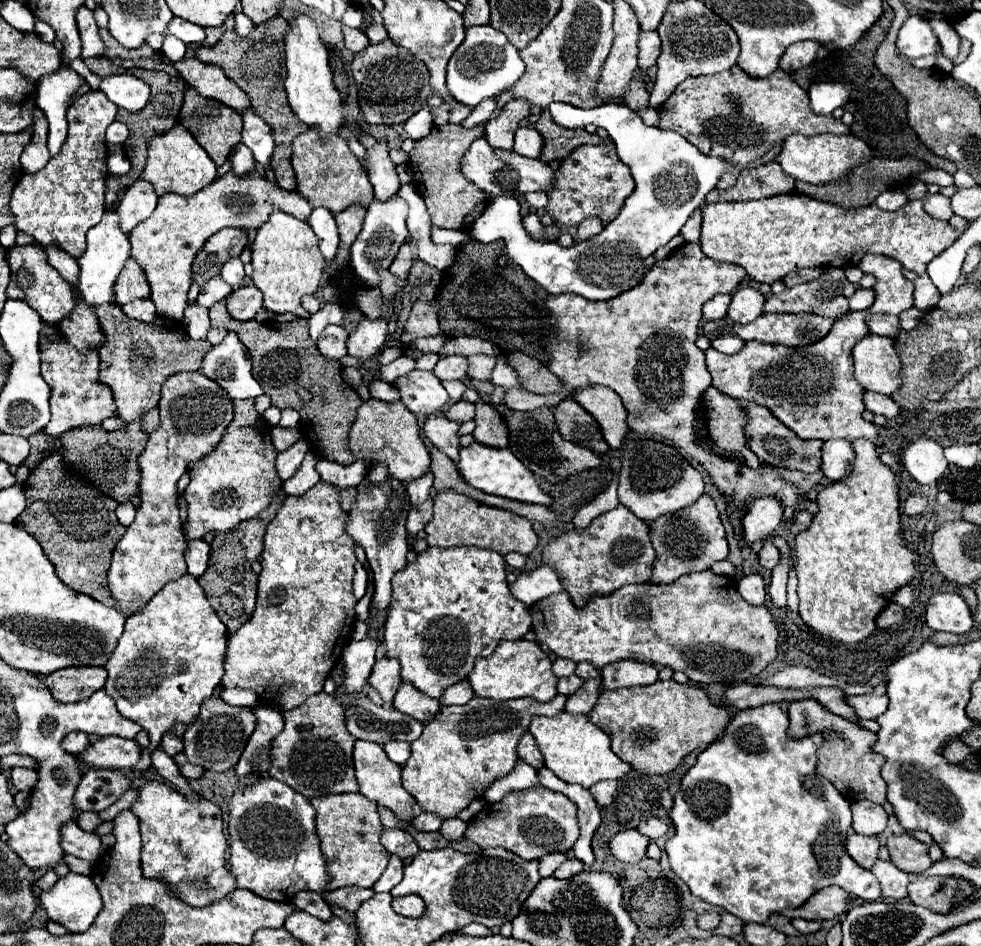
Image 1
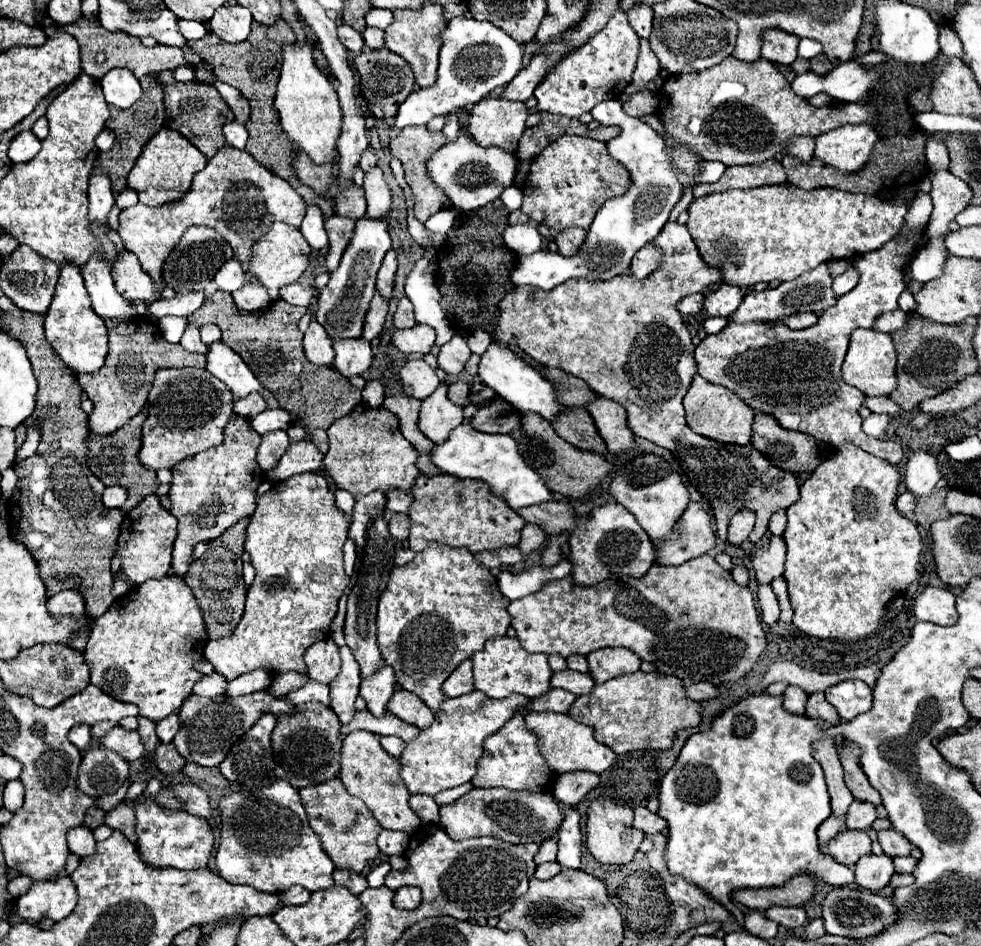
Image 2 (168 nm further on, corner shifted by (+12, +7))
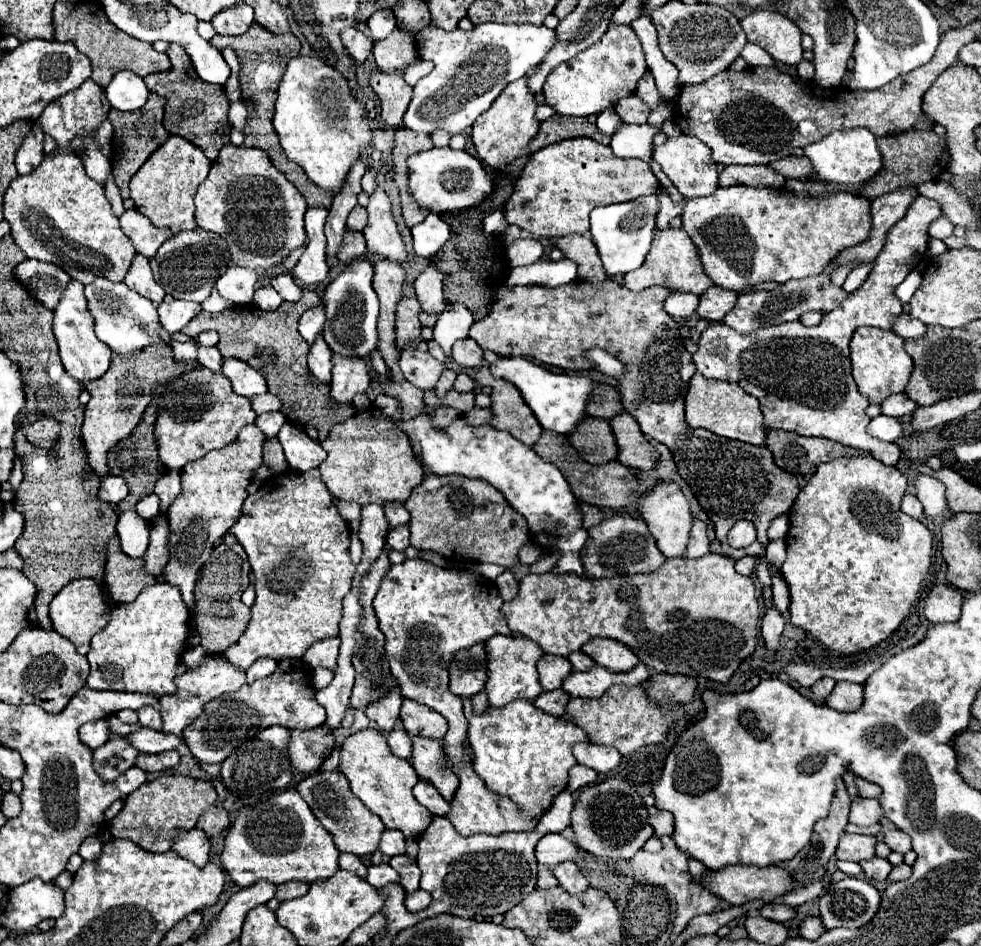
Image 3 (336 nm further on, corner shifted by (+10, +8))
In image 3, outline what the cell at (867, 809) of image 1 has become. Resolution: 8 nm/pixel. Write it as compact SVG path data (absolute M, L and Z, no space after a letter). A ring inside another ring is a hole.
M856 798L850 808L850 822L858 826L878 824L882 818L882 806L876 798Z

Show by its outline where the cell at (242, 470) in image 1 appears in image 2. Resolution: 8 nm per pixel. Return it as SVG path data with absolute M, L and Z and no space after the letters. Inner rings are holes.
M234 415L224 429L222 445L188 457L172 467L172 487L168 495L172 499L170 513L178 519L178 537L172 553L172 567L176 575L186 575L196 543L220 537L238 519L254 513L258 497L256 489L266 479L256 461L258 447L260 435L250 427L250 419Z

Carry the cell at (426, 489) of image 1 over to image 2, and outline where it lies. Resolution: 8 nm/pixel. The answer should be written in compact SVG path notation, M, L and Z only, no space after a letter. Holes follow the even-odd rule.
M392 489L386 495L386 509L388 511L396 511L396 513L406 513L410 503L412 503L412 493L410 491L402 491L402 489Z

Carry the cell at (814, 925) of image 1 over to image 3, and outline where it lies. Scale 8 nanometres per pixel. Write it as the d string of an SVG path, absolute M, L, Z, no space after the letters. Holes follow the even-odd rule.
M776 900L776 902L768 902L764 908L760 908L760 916L764 916L766 920L774 920L774 922L788 922L794 918L794 908Z

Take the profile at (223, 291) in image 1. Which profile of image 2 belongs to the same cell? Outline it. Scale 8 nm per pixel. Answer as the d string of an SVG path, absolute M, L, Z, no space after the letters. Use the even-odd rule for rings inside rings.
M180 293L172 299L162 299L162 301L154 301L148 305L148 315L154 313L156 319L164 317L164 315L178 315L178 317L188 317L192 315L204 301L204 293Z

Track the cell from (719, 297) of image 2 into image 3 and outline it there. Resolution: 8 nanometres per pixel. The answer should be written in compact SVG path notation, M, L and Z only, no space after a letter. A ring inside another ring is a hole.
M712 286L700 296L700 304L696 312L700 318L720 322L730 312L730 308L734 308L736 298L738 298L736 292L720 288L720 286Z

